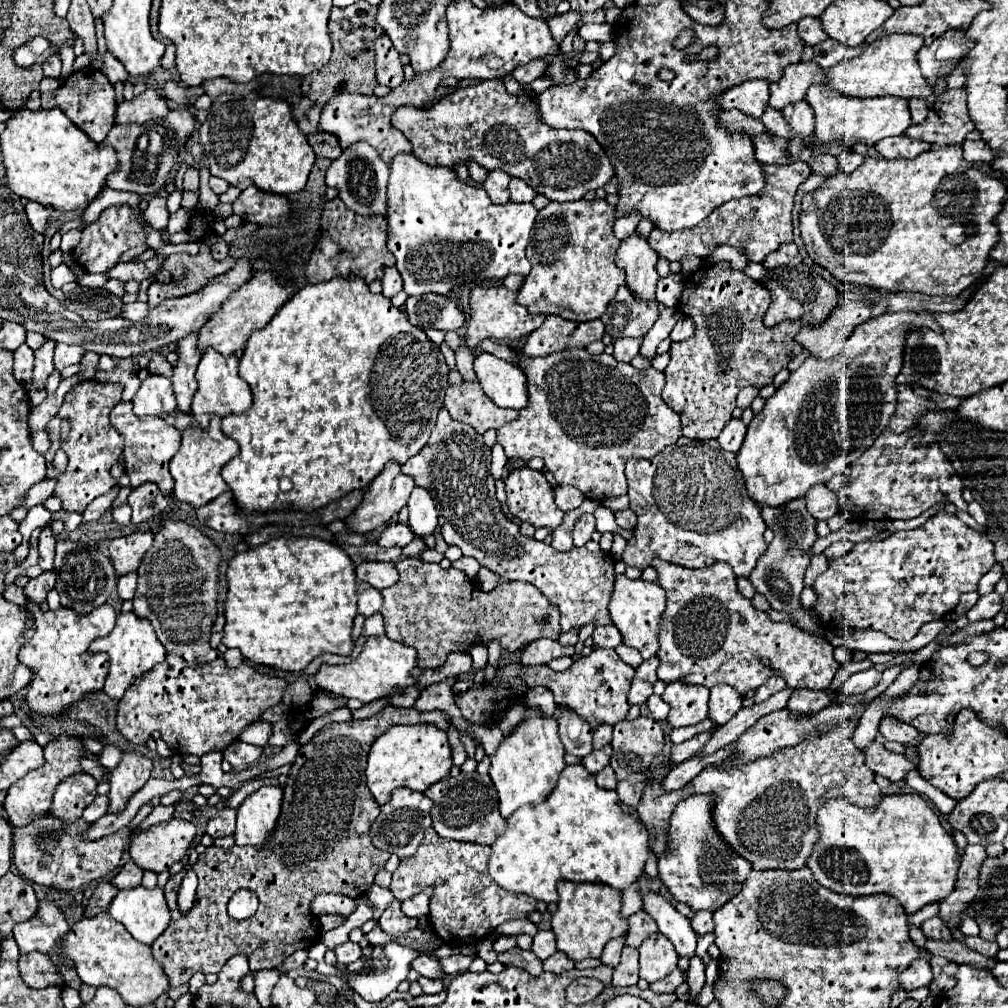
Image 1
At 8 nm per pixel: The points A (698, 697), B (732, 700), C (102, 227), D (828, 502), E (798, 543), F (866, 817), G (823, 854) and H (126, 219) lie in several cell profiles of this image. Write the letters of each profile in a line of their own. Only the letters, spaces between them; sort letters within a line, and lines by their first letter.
A
B
C H
D
E
F G

